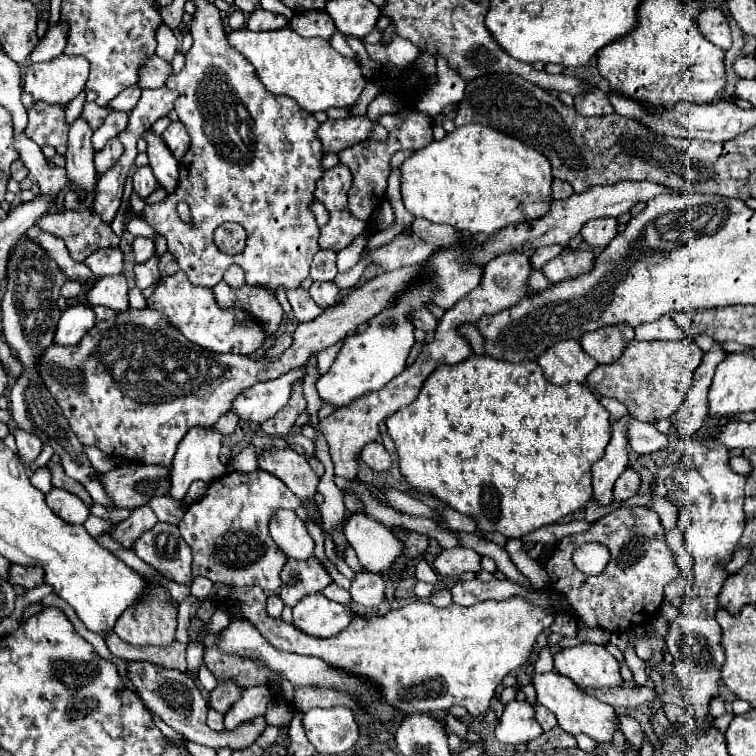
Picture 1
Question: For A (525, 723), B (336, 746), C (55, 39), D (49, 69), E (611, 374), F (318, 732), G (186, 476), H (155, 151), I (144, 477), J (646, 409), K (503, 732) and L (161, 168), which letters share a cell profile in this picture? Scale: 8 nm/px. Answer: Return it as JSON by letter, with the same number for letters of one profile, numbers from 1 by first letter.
{"A":1,"B":2,"C":3,"D":4,"E":5,"F":2,"G":6,"H":7,"I":8,"J":5,"K":1,"L":7}

